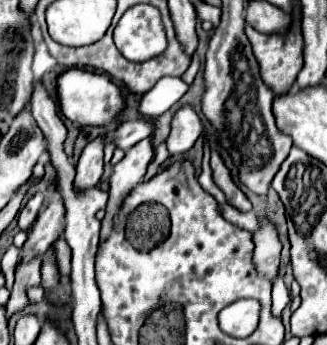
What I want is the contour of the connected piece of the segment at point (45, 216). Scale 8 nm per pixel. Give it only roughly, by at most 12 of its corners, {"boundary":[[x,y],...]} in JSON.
{"boundary":[[54,201],[32,225],[18,261],[44,255],[64,233],[64,203]]}

